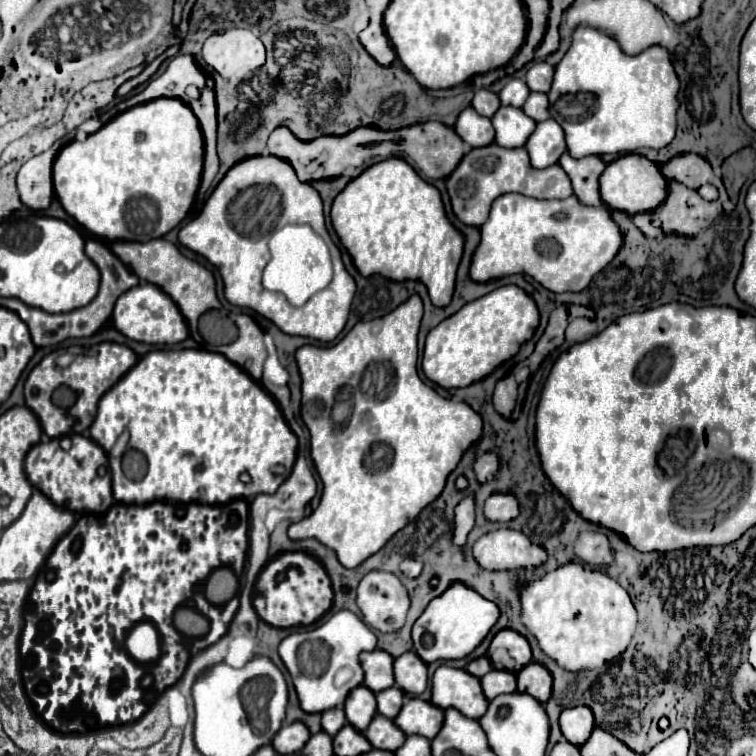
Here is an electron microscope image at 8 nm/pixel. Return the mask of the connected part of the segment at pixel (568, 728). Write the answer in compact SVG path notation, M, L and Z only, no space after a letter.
M586 705L580 707L572 707L572 709L564 709L560 715L560 727L564 737L574 743L574 745L582 745L588 741L590 733L594 731L594 715L592 709Z

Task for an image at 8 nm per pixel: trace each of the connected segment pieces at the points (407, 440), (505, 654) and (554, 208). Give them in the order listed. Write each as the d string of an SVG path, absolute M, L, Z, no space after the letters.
M412 295L408 301L398 305L388 315L384 315L380 319L374 319L374 321L356 323L354 329L336 345L330 345L330 347L304 345L304 347L300 347L296 351L296 363L298 363L300 375L302 375L302 419L304 419L304 423L310 429L310 435L312 435L310 437L312 459L314 459L318 475L320 475L320 479L324 483L324 493L322 493L322 501L320 501L318 509L310 517L304 517L302 521L290 525L288 537L294 539L294 541L308 539L308 537L318 539L320 543L324 543L326 547L336 551L338 561L346 569L354 569L362 561L366 561L370 555L378 553L394 533L398 533L402 527L406 527L410 523L410 517L414 519L426 505L430 505L442 493L442 489L446 485L446 477L452 473L452 469L456 469L456 465L460 463L464 451L468 447L472 447L482 437L482 417L468 403L440 397L432 387L428 387L418 377L416 365L418 365L418 329L420 329L420 321L422 321L422 299L420 299L420 295Z
M502 629L490 643L488 657L494 669L504 669L510 673L518 673L532 661L530 643L526 637L512 629Z
M518 193L500 195L488 221L480 227L482 241L472 257L470 277L478 283L526 273L554 293L582 291L602 271L622 245L620 227L606 205L584 205L576 195L540 201Z

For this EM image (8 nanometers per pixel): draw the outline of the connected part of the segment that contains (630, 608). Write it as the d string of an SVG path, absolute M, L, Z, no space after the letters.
M568 563L542 579L524 583L520 597L522 623L538 639L540 649L568 671L602 667L628 647L636 631L636 611L630 595L600 569Z

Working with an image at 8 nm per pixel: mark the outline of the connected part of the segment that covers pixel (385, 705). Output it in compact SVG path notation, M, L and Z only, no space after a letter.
M390 687L386 691L376 693L376 699L378 699L378 713L386 715L388 719L394 719L398 715L398 711L402 709L404 691L398 687Z

